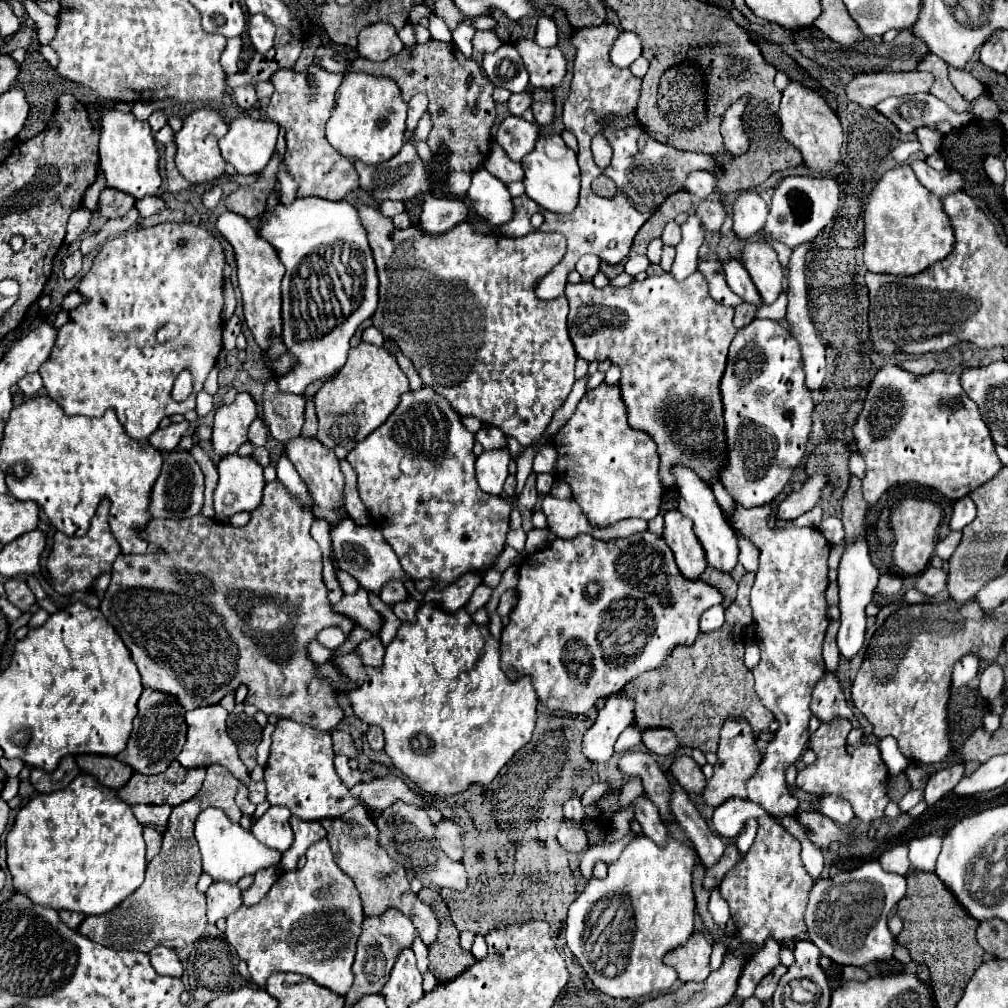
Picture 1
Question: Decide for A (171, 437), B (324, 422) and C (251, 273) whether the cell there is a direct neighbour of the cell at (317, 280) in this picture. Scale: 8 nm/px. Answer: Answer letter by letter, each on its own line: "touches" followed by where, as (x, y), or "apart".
A: apart
B: touches (343, 364)
C: touches (282, 277)

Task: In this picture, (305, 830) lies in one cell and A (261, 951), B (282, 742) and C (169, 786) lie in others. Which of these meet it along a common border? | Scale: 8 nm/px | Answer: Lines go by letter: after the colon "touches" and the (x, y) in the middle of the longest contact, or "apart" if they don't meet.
A: touches (311, 845)
B: touches (304, 819)
C: apart

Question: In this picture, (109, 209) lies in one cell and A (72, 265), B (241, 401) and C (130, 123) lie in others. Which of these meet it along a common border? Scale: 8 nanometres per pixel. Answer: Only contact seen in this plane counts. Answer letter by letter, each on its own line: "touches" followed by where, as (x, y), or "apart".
A: apart
B: apart
C: touches (123, 191)

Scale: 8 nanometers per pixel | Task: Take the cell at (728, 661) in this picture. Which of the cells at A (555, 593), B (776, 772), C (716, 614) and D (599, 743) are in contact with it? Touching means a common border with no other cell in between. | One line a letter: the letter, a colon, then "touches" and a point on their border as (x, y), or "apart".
A: touches (662, 663)
B: touches (759, 698)
C: touches (716, 629)
D: touches (634, 702)

